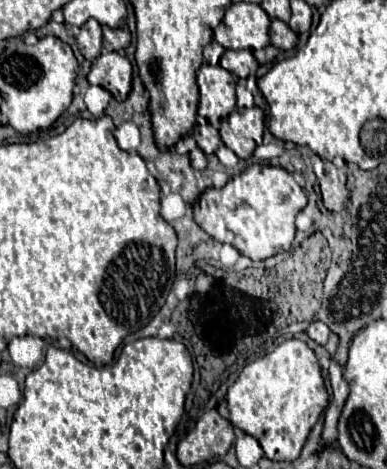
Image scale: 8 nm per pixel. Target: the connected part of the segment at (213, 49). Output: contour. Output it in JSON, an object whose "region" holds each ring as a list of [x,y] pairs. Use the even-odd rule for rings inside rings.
{"region":[[[211,42],[211,44],[205,48],[205,60],[207,60],[209,64],[219,64],[219,58],[221,58],[223,52],[225,52],[223,46],[219,46],[217,42]]]}

